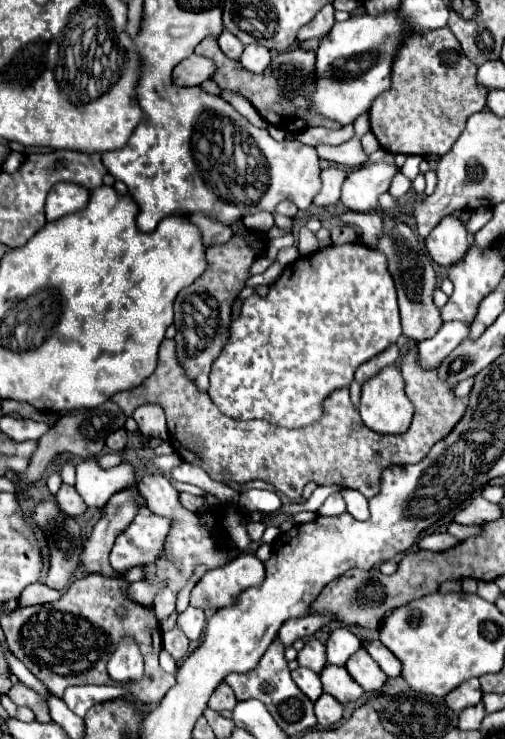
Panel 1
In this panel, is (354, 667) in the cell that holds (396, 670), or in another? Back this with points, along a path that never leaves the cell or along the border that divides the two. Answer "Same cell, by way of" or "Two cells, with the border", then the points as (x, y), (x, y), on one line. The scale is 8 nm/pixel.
Two cells, with the border (365, 648), (368, 651), (368, 654), (372, 656), (372, 658), (377, 662), (377, 665), (380, 666), (380, 668), (389, 676), (389, 678)

